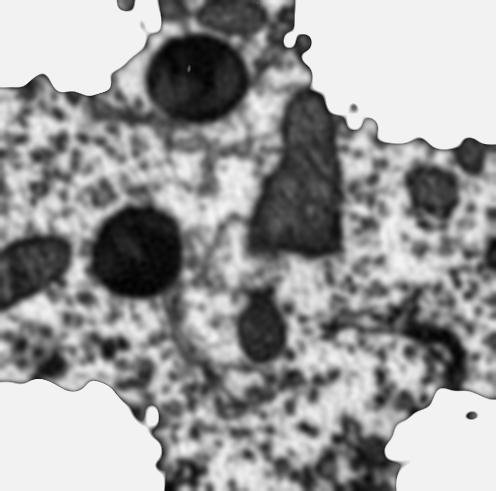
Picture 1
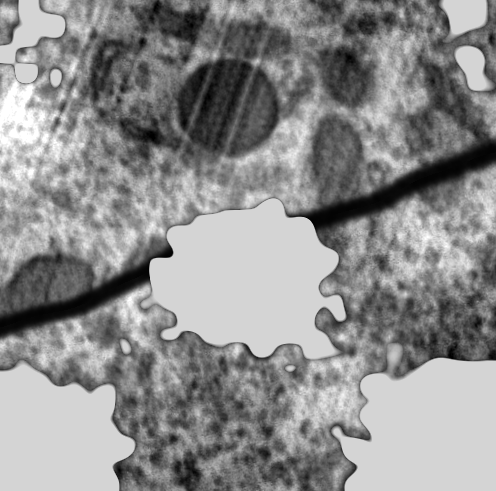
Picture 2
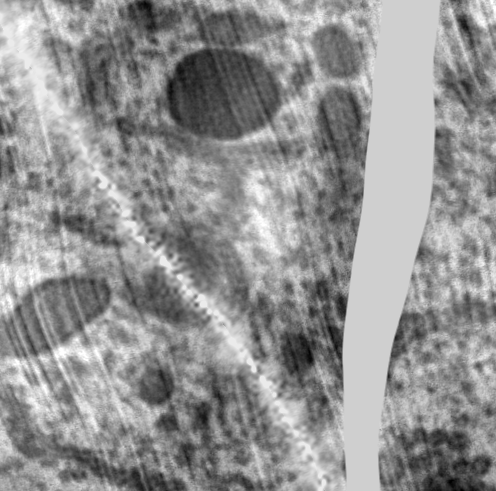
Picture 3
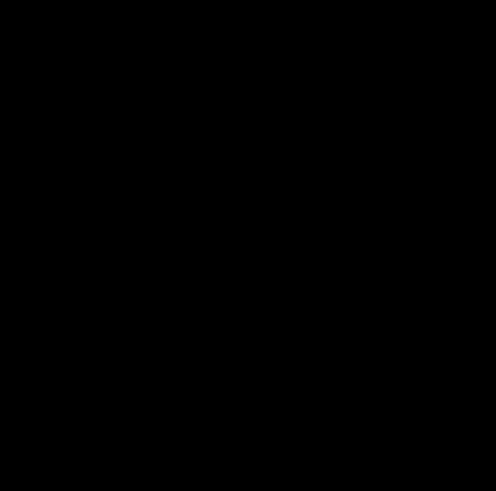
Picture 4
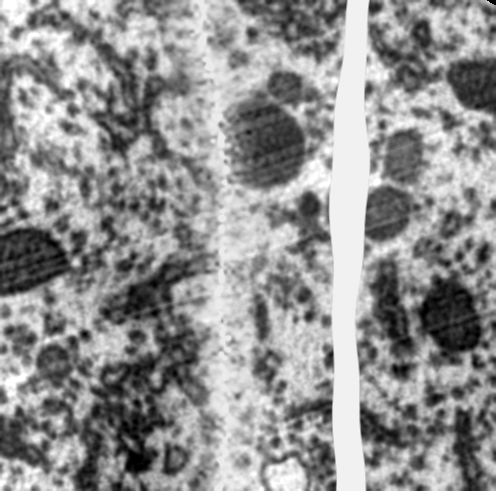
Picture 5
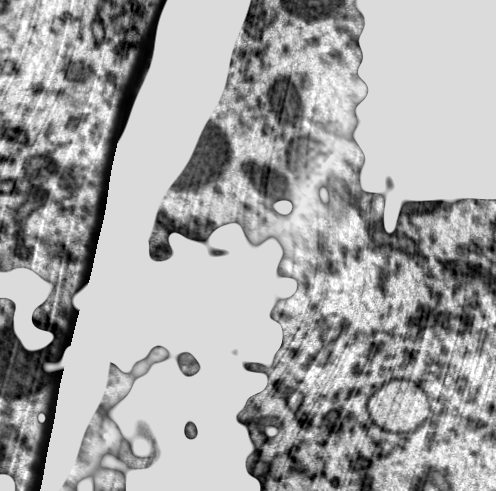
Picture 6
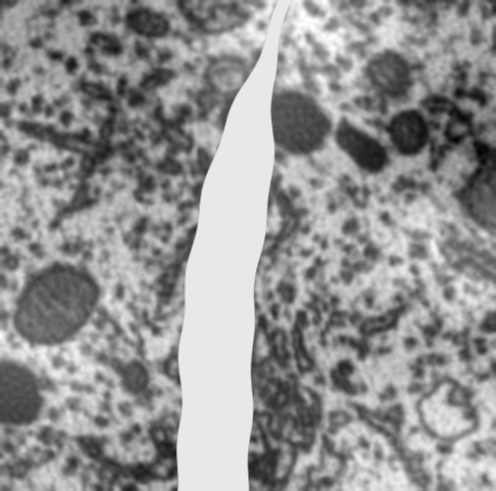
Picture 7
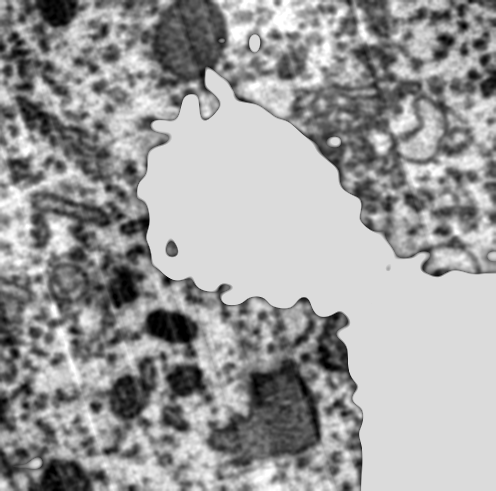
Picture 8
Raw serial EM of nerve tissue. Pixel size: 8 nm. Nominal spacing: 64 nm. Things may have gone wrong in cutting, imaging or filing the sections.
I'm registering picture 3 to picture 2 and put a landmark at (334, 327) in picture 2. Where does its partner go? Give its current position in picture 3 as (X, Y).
(420, 339)

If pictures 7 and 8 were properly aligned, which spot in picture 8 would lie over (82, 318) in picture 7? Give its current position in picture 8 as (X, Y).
(216, 54)

